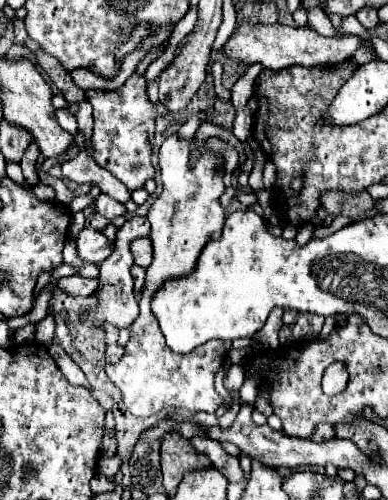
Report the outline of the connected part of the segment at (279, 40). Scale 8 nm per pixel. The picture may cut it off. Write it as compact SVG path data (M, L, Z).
M239 23L235 33L229 37L229 41L223 45L221 53L237 63L253 65L261 63L263 69L281 71L291 65L301 67L313 67L313 65L337 65L353 57L357 47L363 45L361 37L345 35L345 37L321 37L311 27L287 27L287 25L251 25L251 23Z

